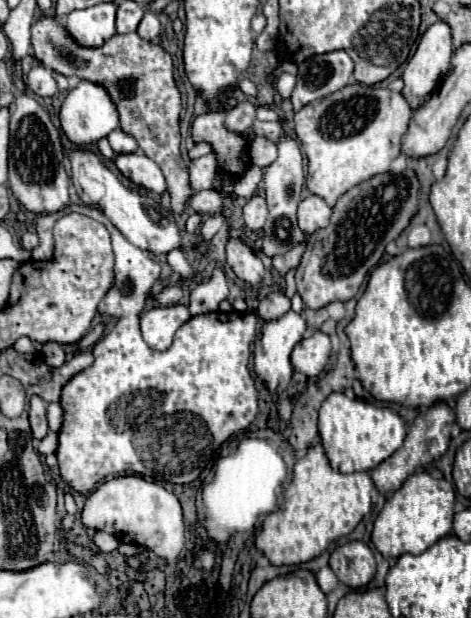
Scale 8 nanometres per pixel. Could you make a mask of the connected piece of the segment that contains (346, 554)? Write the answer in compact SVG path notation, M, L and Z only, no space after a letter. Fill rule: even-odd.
M348 541L336 547L330 555L330 567L336 577L352 589L366 587L376 573L374 555L362 541Z

